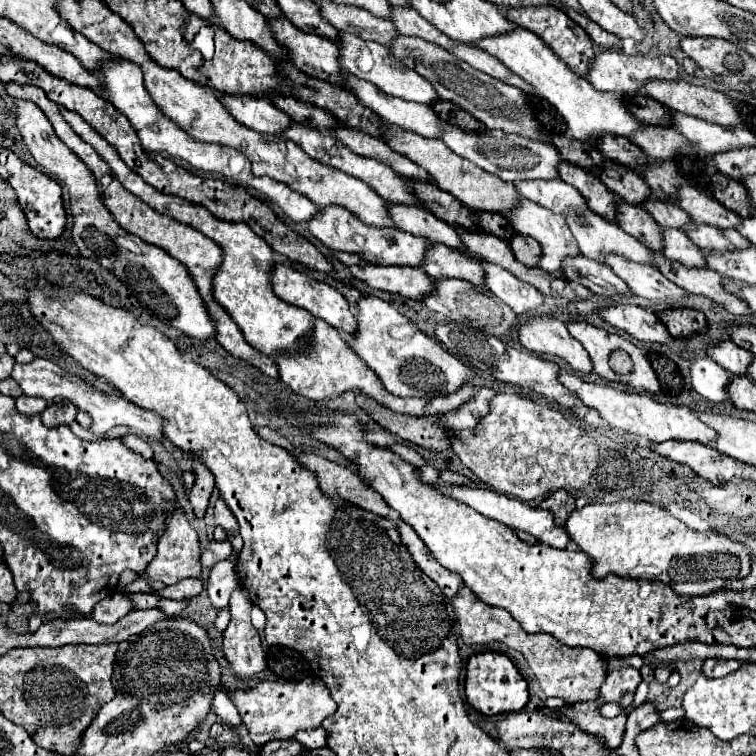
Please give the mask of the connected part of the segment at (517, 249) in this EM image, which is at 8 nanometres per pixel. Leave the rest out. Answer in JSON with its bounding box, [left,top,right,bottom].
[509,233,541,267]

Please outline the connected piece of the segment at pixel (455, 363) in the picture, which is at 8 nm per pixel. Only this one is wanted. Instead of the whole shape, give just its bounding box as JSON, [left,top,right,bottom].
[349,295,469,397]

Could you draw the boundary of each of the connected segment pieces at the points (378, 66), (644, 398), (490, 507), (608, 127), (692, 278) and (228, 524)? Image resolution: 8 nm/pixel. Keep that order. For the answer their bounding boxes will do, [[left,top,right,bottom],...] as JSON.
[[337,31,439,105],[561,369,717,445],[437,485,571,549],[475,27,641,141],[653,251,751,315],[215,499,243,562]]

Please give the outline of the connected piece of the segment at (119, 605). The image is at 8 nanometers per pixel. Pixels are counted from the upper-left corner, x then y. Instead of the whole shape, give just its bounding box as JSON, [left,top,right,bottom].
[91,593,133,625]

